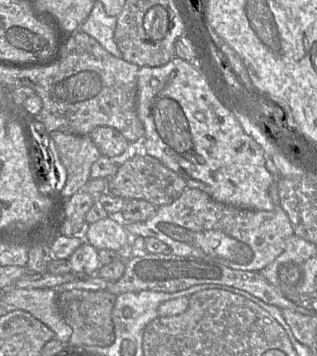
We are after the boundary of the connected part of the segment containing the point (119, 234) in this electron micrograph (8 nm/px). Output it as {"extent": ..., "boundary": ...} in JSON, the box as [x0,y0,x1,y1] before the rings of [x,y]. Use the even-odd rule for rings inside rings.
{"extent":[86,216,132,251],"boundary":[[[108,216],[91,223],[87,227],[86,242],[97,250],[118,251],[129,243],[132,237],[127,233],[119,216]]]}

